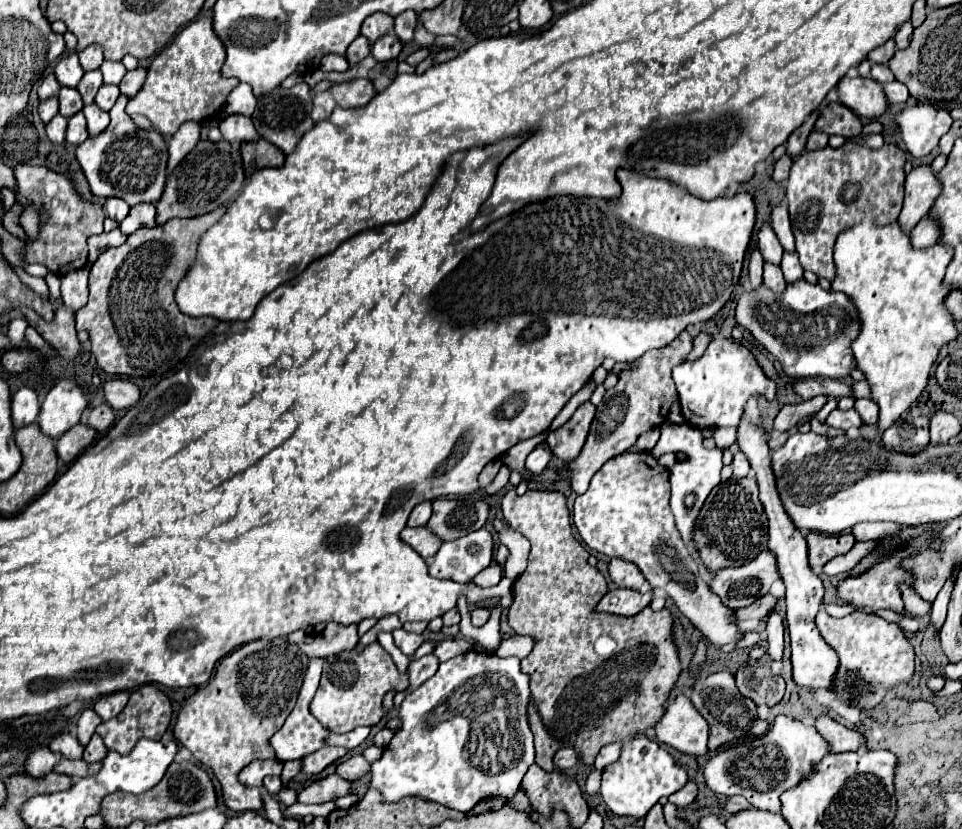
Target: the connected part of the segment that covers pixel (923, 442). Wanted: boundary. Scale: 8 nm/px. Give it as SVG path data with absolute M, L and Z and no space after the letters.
M907 416L895 420L883 432L883 444L893 450L919 452L929 444L929 418L927 416Z

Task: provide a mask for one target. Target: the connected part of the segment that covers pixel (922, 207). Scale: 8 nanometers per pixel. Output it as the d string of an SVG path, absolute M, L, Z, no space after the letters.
M915 166L905 180L905 202L899 216L899 226L911 232L913 226L929 214L933 202L941 192L941 182L931 166Z

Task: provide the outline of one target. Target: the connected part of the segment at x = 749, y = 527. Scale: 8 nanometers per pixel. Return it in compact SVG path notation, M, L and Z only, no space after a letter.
M737 478L715 486L715 492L705 500L693 528L693 544L701 564L711 572L729 566L743 566L767 548L767 518L757 494L757 482L753 478Z

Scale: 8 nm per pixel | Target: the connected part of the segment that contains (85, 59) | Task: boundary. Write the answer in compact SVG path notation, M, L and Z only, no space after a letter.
M91 44L87 46L83 52L79 52L79 60L81 60L81 68L85 72L89 70L97 70L101 64L103 64L103 48L97 46L97 44Z

